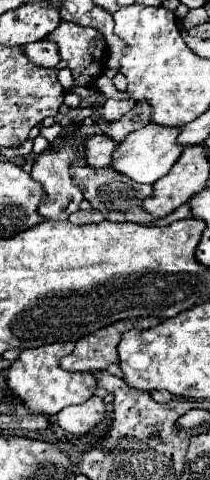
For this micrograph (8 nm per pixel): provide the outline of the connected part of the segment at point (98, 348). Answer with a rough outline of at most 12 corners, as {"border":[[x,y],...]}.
{"border":[[133,319],[81,337],[61,359],[67,371],[105,371]]}

